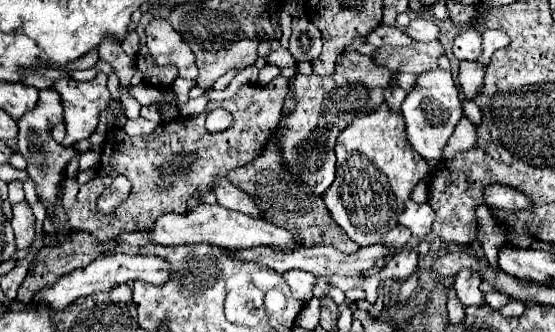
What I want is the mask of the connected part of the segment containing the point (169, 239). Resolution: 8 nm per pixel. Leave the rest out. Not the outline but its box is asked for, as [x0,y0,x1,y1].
[147,204,301,250]

